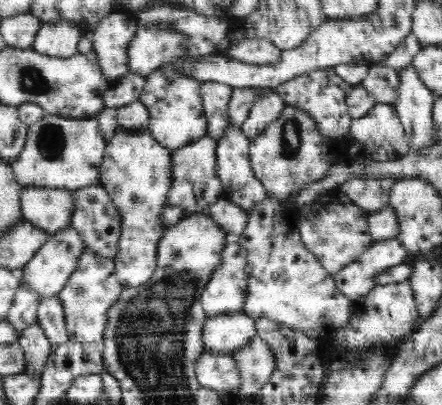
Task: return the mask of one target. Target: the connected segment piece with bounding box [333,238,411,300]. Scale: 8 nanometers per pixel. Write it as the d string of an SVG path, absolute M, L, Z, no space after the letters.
M398 238L376 241L358 260L344 266L333 278L341 294L357 300L377 286L375 281L378 274L409 260L408 251Z

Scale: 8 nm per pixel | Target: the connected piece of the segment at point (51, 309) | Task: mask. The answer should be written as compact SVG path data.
M52 295L39 302L37 321L40 323L40 327L44 329L53 349L64 344L64 342L68 342L64 305L62 305L60 295Z

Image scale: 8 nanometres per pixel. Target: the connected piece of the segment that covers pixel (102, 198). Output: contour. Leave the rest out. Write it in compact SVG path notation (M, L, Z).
M100 185L86 186L74 191L74 203L77 208L73 212L70 228L79 232L90 253L110 260L116 258L121 236L121 215L110 195Z

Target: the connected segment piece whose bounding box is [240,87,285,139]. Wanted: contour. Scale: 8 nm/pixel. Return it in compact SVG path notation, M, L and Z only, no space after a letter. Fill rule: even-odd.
M259 87L259 93L253 102L246 122L240 127L249 138L256 138L267 124L276 120L284 110L285 104L276 89Z

